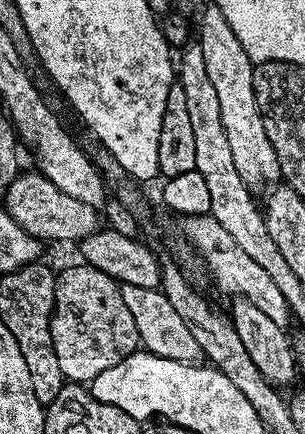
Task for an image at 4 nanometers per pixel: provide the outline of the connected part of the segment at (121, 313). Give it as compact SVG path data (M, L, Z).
M76 263L56 273L51 342L55 346L55 358L59 358L62 377L85 386L103 374L103 370L111 370L111 366L119 366L119 362L132 356L141 340L123 302L121 284L103 274L103 270L95 270L95 266Z

